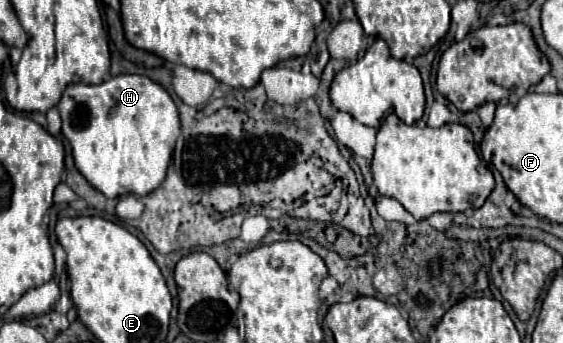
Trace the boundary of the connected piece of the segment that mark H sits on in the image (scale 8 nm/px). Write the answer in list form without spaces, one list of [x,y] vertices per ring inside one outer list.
[[[117,75],[99,85],[69,85],[57,105],[63,119],[63,135],[73,149],[75,167],[81,175],[103,195],[119,197],[127,193],[147,195],[161,185],[167,173],[167,165],[173,155],[175,141],[179,137],[179,113],[171,95],[163,85],[151,81],[145,75]]]

